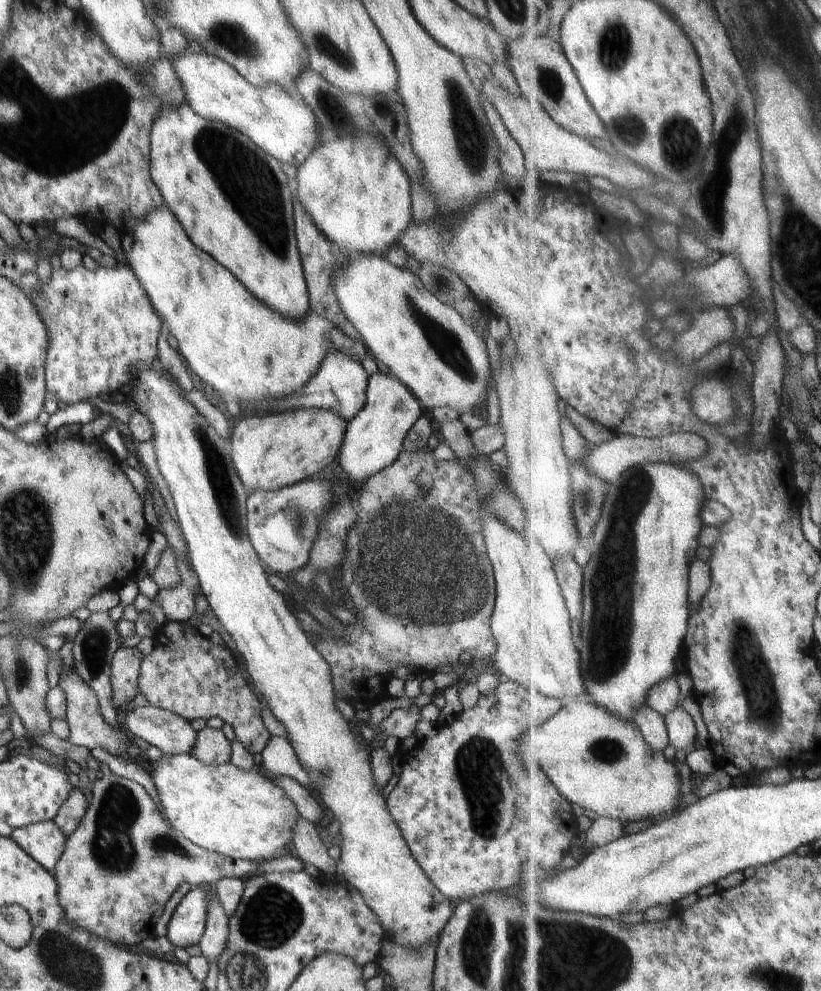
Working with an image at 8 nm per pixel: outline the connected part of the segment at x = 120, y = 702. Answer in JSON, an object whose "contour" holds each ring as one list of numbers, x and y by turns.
{"contour":[[120,646,111,661,112,706,122,708,140,694,138,676,143,655,137,647]]}

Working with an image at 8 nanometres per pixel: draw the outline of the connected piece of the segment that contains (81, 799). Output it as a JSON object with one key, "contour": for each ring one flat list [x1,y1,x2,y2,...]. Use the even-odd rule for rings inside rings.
{"contour":[[79,789,70,790,70,796,60,806,57,816,53,819,54,824,62,830,66,838,76,831,89,806,89,796,84,795]]}

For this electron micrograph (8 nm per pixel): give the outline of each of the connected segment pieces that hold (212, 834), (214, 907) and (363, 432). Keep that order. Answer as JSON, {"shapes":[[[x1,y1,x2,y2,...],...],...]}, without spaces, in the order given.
{"shapes":[[[190,753,162,754,159,760,148,764,158,800,164,808,162,814,165,820,194,845,231,860,270,861,286,853,286,846,292,844,292,828,296,826,299,816,296,806,284,794,284,790,280,790,271,778,260,774,257,767,246,772,231,763,208,766]],[[200,884,199,886,208,892,208,896,206,896,206,900,208,900,206,912,208,914,206,914,204,935,198,946,206,960,218,964,220,954,224,954,224,950,226,950,224,946,226,946,226,940,228,940,228,934,230,934,229,918,224,912,224,908,220,906,220,902,218,902,214,886,209,884]],[[376,372,368,378,362,412,348,422,336,466,346,470,342,474,348,476,348,482,366,482,372,474,384,470,400,457,405,438,421,415,419,401,400,380,393,374]]]}

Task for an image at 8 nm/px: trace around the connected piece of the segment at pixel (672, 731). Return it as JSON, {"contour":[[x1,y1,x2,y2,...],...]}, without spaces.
{"contour":[[680,706,678,710,670,712,670,716,666,719,671,740,669,752,685,751,687,754,698,750,695,744,698,734,696,722,694,718,684,710,684,706]]}

